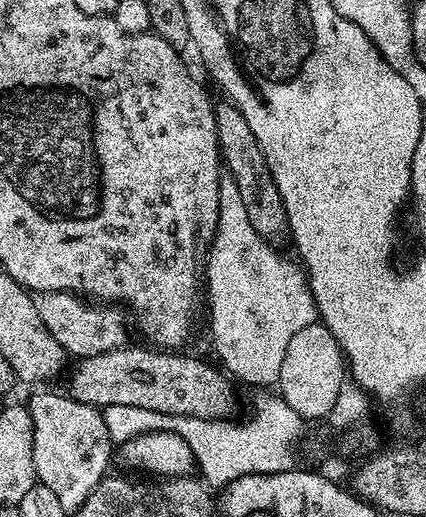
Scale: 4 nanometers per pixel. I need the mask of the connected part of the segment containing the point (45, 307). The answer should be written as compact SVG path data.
M47 291L40 296L37 307L39 317L42 318L51 336L62 346L66 356L80 360L126 346L127 315L120 306L102 305L71 291Z

